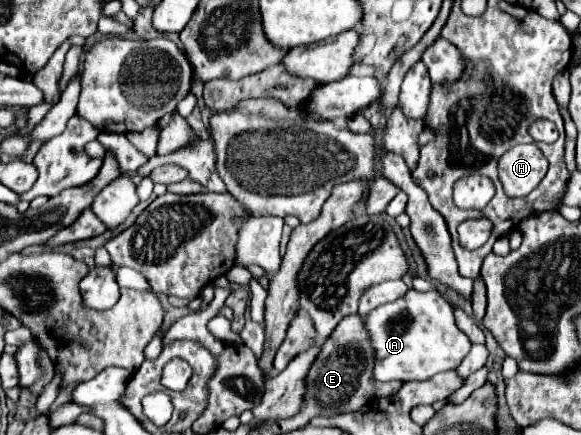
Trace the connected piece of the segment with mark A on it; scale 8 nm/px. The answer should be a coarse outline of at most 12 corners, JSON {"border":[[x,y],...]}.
{"border":[[436,290],[366,314],[380,382],[428,380],[472,348]]}

